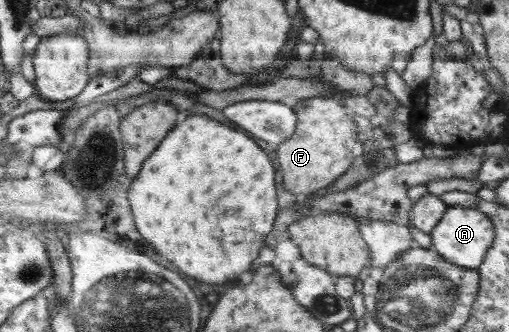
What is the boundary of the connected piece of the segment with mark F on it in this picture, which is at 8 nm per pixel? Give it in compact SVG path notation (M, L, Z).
M324 96L298 100L291 103L291 110L295 113L298 123L294 133L282 141L276 149L276 159L284 177L284 188L296 197L308 197L315 192L323 191L329 187L333 181L336 181L340 175L350 167L354 161L352 147L356 145L356 135L358 135L358 125L355 124L350 115L346 115L344 105L340 105L340 100L336 97L324 99Z

